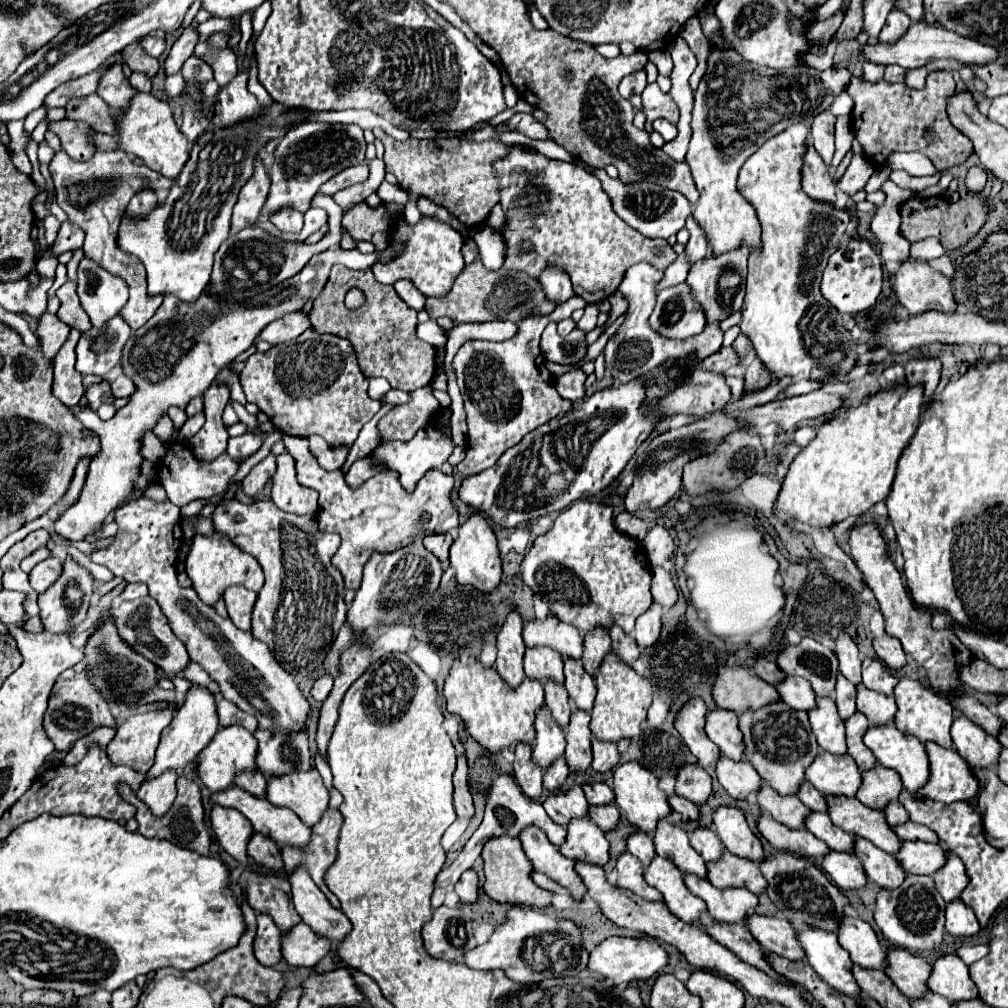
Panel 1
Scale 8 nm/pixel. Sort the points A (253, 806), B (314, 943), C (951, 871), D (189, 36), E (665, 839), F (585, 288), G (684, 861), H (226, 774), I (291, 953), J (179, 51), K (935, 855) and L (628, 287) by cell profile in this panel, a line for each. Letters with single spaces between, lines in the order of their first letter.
A
B I
C
D J
E G
F
H
K
L

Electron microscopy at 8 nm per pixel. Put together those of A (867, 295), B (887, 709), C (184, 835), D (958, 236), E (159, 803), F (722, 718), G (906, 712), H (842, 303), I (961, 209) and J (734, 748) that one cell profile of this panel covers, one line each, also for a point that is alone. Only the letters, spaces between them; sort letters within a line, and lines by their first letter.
A H
B
C
D I
E
F J
G

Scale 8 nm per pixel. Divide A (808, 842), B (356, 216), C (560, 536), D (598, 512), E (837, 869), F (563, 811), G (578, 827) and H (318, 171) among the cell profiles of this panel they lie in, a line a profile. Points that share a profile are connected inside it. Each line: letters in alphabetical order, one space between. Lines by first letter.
A
B
C D
E
F
G
H

